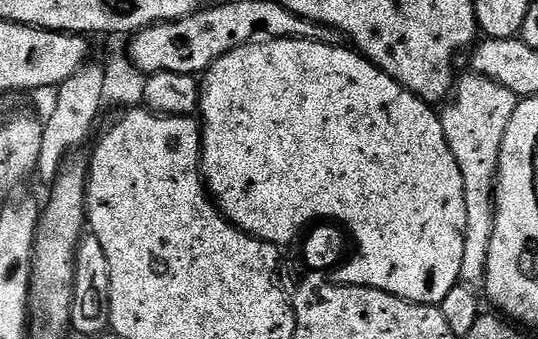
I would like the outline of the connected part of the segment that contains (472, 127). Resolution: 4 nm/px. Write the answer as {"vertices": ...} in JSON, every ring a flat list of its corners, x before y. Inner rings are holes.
{"vertices":[[465,72,457,77,450,97,439,111,442,132,446,132,446,144,450,144,454,160,458,160,458,172,462,172,462,192,466,195,466,232,462,244,460,282,473,288,479,287,486,276,498,160,502,140,506,136,506,128,510,128,510,116,514,116,517,101,516,94,510,92,510,88,486,75]]}

